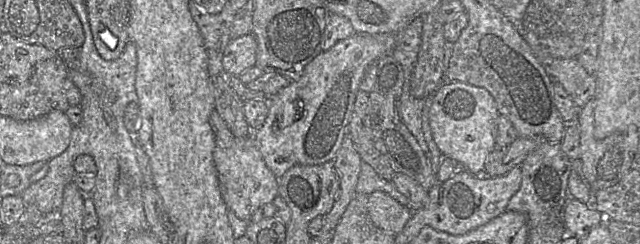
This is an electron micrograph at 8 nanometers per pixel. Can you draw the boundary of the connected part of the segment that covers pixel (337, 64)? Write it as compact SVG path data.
M355 32L347 39L339 41L330 50L318 54L304 68L302 76L298 80L291 81L286 89L298 87L295 91L295 102L297 106L296 120L292 121L284 128L277 128L271 134L269 147L262 143L262 134L265 124L270 116L270 111L263 125L252 131L253 139L260 150L268 168L277 178L281 178L285 172L294 165L319 165L328 161L333 161L337 152L341 148L343 139L348 132L348 125L353 113L356 94L360 90L360 83L364 77L367 67L380 59L391 54L396 44L395 33L362 34Z

